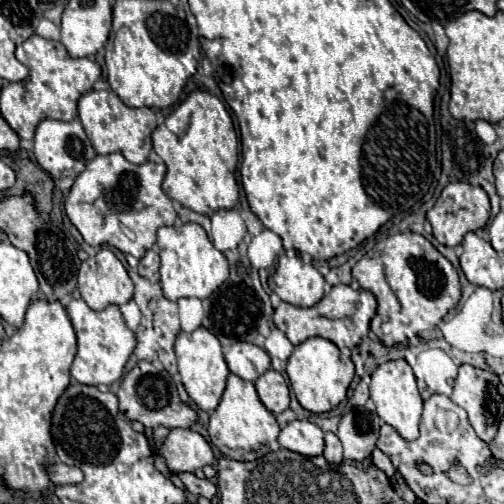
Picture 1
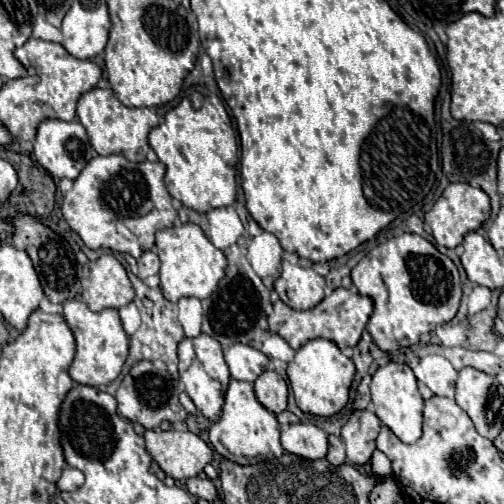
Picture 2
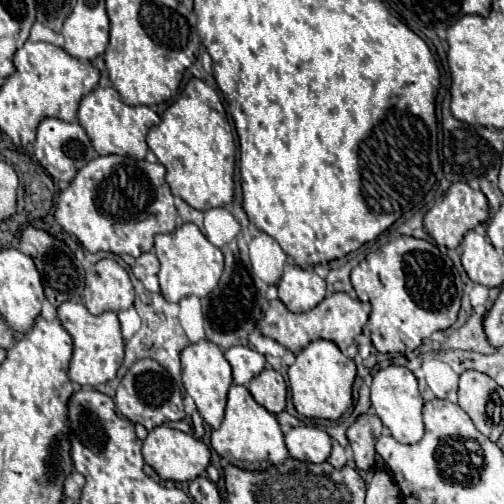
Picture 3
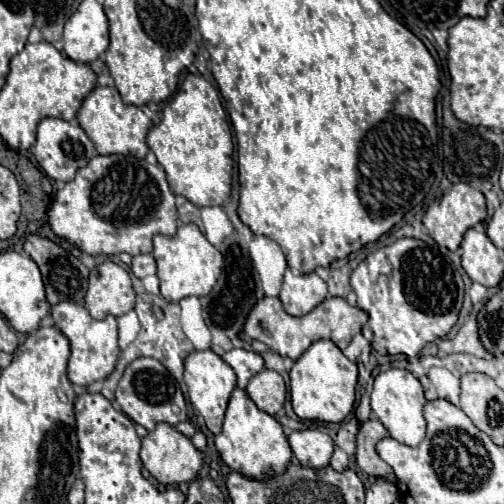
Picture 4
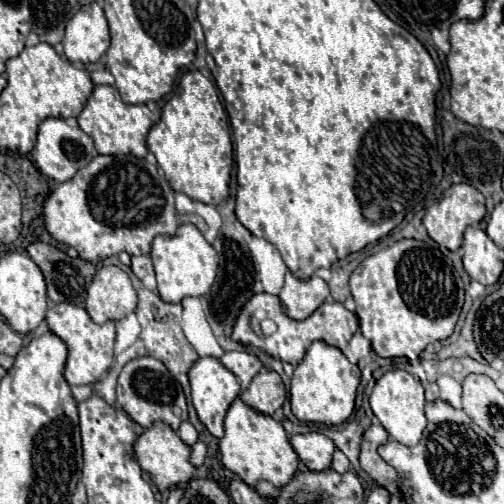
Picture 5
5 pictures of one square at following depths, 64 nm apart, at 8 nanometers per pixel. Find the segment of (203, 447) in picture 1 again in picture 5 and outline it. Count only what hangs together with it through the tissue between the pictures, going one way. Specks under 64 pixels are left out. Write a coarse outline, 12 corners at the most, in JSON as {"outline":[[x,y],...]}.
{"outline":[[154,422],[134,442],[140,468],[161,493],[186,484],[192,448]]}

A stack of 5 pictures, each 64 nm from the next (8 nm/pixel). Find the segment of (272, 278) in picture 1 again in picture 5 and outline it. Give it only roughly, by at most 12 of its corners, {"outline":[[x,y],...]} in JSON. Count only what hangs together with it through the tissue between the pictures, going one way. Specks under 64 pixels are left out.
{"outline":[[288,272],[278,296],[290,318],[304,320],[330,294],[322,278]]}

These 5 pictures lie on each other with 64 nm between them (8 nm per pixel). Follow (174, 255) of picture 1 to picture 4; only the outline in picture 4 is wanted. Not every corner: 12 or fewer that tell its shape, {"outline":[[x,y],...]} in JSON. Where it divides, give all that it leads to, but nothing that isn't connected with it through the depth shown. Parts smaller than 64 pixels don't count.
{"outline":[[196,224],[154,236],[168,302],[206,296],[224,262]]}

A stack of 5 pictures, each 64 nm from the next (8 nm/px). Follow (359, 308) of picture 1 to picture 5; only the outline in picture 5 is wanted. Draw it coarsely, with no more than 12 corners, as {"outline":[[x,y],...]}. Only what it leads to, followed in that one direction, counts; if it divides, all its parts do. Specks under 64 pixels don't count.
{"outline":[[252,296],[252,330],[262,350],[302,362],[322,340],[344,350],[358,316],[324,302],[306,320],[292,320],[280,298]]}

